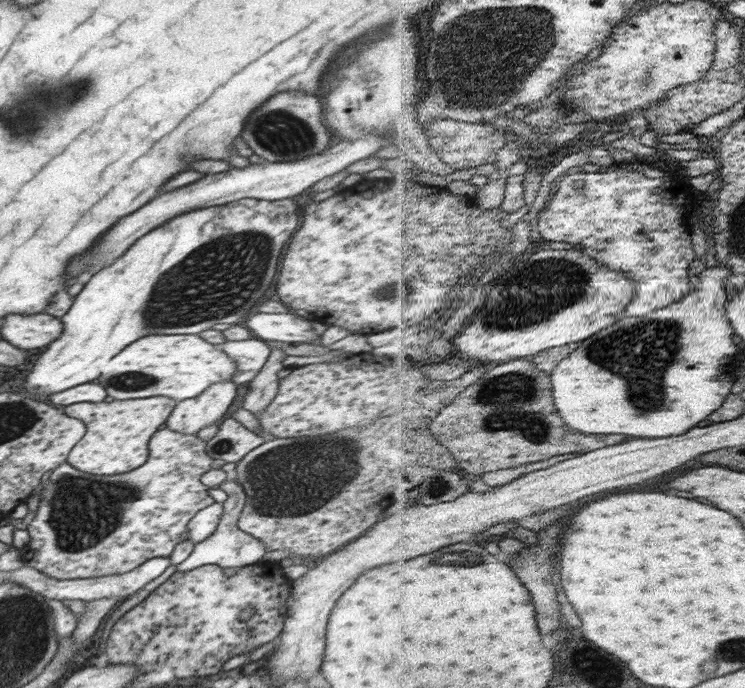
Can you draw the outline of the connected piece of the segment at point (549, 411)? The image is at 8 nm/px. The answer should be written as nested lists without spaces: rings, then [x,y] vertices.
[[[525,359],[492,365],[482,378],[479,378],[430,422],[429,433],[434,434],[453,453],[458,459],[459,467],[470,473],[470,476],[480,477],[486,472],[518,468],[530,462],[540,462],[540,460],[548,460],[548,458],[570,454],[570,452],[591,453],[625,441],[624,438],[608,438],[608,442],[604,442],[600,434],[584,434],[581,430],[566,424],[566,420],[560,416],[558,406],[556,406],[552,376],[542,370],[535,361]]]

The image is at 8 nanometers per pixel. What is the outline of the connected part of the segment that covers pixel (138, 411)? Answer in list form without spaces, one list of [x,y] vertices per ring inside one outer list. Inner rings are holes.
[[[140,398],[128,402],[78,402],[64,408],[72,418],[78,418],[86,424],[86,436],[72,448],[72,454],[66,462],[74,468],[90,474],[124,474],[142,466],[148,458],[148,442],[156,428],[160,428],[177,405],[173,398]]]

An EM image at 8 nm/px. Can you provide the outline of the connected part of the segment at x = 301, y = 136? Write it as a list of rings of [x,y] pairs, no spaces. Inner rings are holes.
[[[301,90],[279,92],[250,114],[250,122],[246,122],[240,135],[253,154],[266,161],[300,160],[322,152],[330,142],[331,129],[325,126],[323,112],[320,95],[309,95]]]

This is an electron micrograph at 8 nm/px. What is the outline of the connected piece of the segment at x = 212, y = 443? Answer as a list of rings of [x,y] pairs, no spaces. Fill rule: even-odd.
[[[230,417],[220,424],[216,436],[207,441],[205,449],[210,458],[220,458],[226,463],[237,463],[265,441],[264,438]]]

